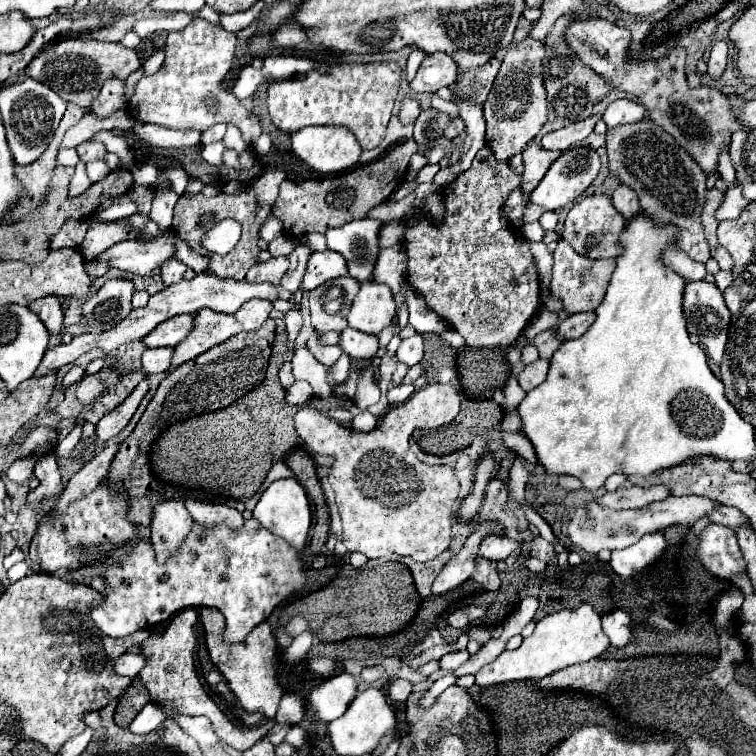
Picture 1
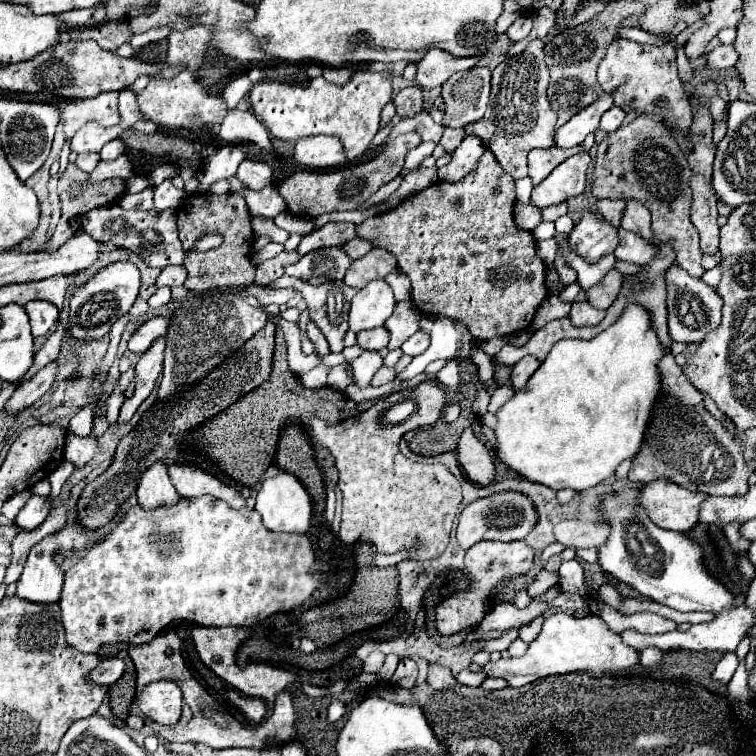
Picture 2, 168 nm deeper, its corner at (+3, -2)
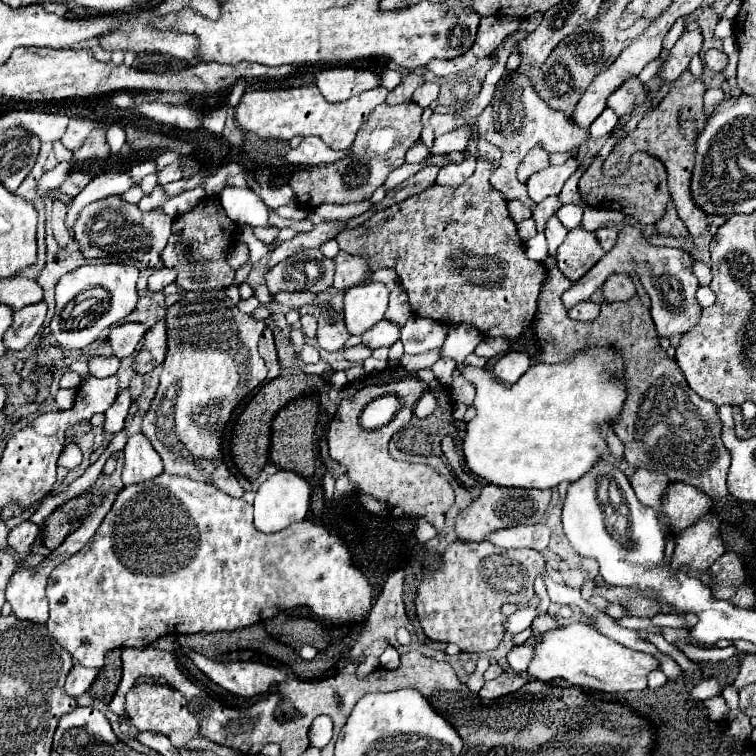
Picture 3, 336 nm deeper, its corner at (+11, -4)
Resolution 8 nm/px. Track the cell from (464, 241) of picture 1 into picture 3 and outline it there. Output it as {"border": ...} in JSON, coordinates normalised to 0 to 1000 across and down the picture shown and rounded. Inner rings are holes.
{"border":[[[627,184],[627,187],[630,187],[630,192],[632,192],[632,202],[635,202],[632,218],[630,218],[627,231],[624,231],[619,239],[614,239],[608,247],[601,247],[601,250],[598,250],[598,247],[574,245],[574,247],[569,247],[566,253],[558,253],[556,258],[545,258],[545,261],[540,261],[540,263],[534,263],[534,266],[529,266],[529,269],[513,274],[513,276],[505,276],[505,279],[495,282],[484,295],[474,298],[471,303],[452,306],[452,308],[444,313],[444,319],[447,319],[447,324],[450,324],[452,332],[460,332],[460,335],[466,335],[466,337],[476,337],[476,340],[492,343],[492,345],[489,345],[492,358],[497,358],[497,353],[521,353],[524,361],[526,361],[526,366],[529,366],[532,380],[534,380],[537,388],[540,388],[540,398],[542,398],[542,406],[545,406],[545,414],[548,414],[548,417],[569,419],[569,422],[577,422],[577,425],[582,425],[582,427],[619,427],[619,430],[630,430],[630,435],[632,435],[638,443],[643,443],[643,446],[669,446],[669,448],[675,448],[675,451],[683,451],[683,448],[690,443],[690,438],[706,425],[706,417],[709,417],[709,398],[712,398],[714,377],[717,377],[720,364],[722,364],[722,353],[720,353],[717,348],[701,345],[701,343],[696,340],[696,335],[693,335],[693,321],[690,321],[690,316],[688,316],[685,308],[683,308],[683,295],[680,295],[680,292],[675,290],[675,284],[672,284],[672,274],[669,274],[672,269],[669,269],[667,258],[661,258],[661,253],[656,253],[656,250],[648,245],[648,239],[646,239],[648,231],[651,231],[651,226],[653,226],[653,224],[659,221],[659,216],[661,216],[661,197],[653,194],[653,192],[646,189],[646,187],[643,187],[643,189],[632,189],[632,184]]]}

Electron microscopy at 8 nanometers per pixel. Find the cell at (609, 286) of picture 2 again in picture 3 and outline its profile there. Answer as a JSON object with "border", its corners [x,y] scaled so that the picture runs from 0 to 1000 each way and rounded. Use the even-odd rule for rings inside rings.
{"border":[[[823,361],[807,364],[799,372],[799,377],[796,377],[796,396],[799,396],[799,401],[831,398],[839,388],[841,388],[841,380],[839,380],[836,369],[831,364],[823,364]]]}

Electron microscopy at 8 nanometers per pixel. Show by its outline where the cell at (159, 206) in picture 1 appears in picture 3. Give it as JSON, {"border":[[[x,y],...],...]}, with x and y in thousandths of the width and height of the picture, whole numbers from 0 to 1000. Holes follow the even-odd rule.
{"border":[[[228,216],[222,221],[217,221],[214,226],[209,226],[209,245],[220,245],[225,239],[235,239],[241,234],[241,221],[235,216]]]}

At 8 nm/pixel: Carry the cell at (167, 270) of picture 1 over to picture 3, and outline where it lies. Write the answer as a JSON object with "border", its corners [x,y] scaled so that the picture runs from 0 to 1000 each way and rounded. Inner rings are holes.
{"border":[[[214,353],[214,356],[206,356],[198,369],[196,369],[196,382],[198,385],[214,385],[220,377],[230,374],[233,369],[233,358],[222,356],[222,353]]]}

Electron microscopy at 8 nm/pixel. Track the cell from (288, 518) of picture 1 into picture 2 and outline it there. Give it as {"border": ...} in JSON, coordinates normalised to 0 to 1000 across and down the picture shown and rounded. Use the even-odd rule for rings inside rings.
{"border":[[[370,623],[365,631],[349,634],[339,655],[339,676],[347,681],[347,692],[357,702],[381,702],[381,705],[405,705],[413,689],[413,660],[402,642],[378,623]]]}

